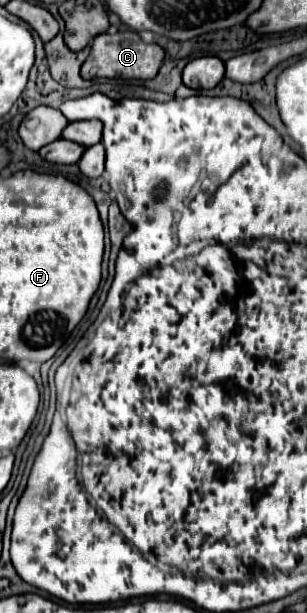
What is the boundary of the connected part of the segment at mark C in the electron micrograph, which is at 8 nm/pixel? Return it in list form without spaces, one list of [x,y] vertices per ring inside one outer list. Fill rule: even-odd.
[[[119,32],[117,34],[99,34],[93,40],[91,54],[81,66],[81,74],[85,80],[93,76],[105,76],[105,78],[135,78],[135,80],[149,80],[155,78],[159,72],[159,66],[163,62],[163,48],[157,44],[145,44],[137,32]]]

